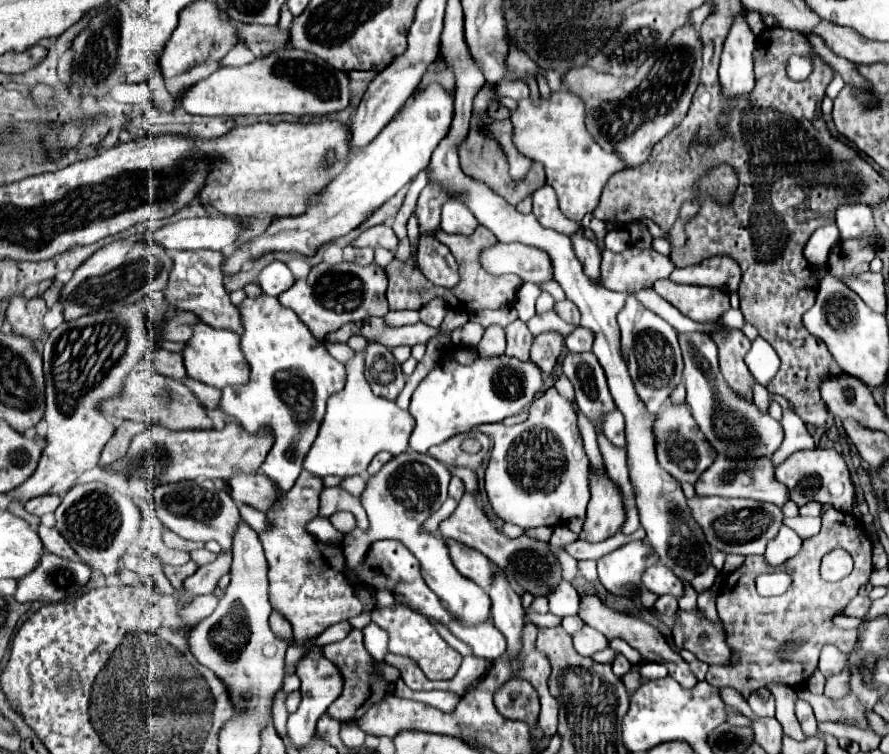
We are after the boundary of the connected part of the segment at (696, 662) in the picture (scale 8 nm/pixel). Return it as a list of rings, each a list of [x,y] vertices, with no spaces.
[[[681,650],[679,652],[687,662],[689,662],[689,666],[691,666],[691,670],[695,672],[695,676],[697,676],[697,680],[705,680],[705,672],[707,672],[707,664],[703,664],[699,658],[695,658],[689,650]]]

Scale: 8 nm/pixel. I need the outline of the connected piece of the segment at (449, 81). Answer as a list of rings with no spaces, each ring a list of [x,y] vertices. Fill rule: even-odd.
[[[445,70],[445,72],[425,72],[421,82],[419,82],[419,88],[425,88],[431,82],[441,84],[447,92],[451,92],[451,96],[455,96],[455,74],[451,70]]]

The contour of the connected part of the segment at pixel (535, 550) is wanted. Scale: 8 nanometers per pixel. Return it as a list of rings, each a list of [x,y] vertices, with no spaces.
[[[465,494],[463,500],[459,502],[459,506],[455,508],[455,512],[439,524],[439,534],[443,538],[453,538],[453,540],[459,540],[459,542],[479,550],[491,562],[501,566],[505,572],[513,572],[517,582],[525,588],[525,592],[531,592],[533,596],[547,596],[547,592],[551,592],[551,588],[555,588],[555,584],[559,584],[559,580],[561,580],[561,568],[557,564],[555,554],[551,552],[551,548],[547,544],[537,542],[529,536],[523,536],[517,540],[507,538],[505,534],[501,534],[495,528],[495,524],[483,514],[483,510],[477,508],[471,494]]]

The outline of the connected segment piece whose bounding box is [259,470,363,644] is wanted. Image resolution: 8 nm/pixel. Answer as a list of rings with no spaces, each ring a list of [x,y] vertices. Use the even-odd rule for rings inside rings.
[[[303,470],[293,488],[285,492],[279,502],[267,512],[271,530],[259,534],[267,562],[269,562],[269,600],[275,612],[279,612],[293,626],[297,644],[315,640],[327,626],[361,614],[363,606],[357,600],[353,586],[345,580],[345,556],[335,544],[319,542],[305,530],[305,524],[317,516],[319,496],[323,490],[320,477]]]

